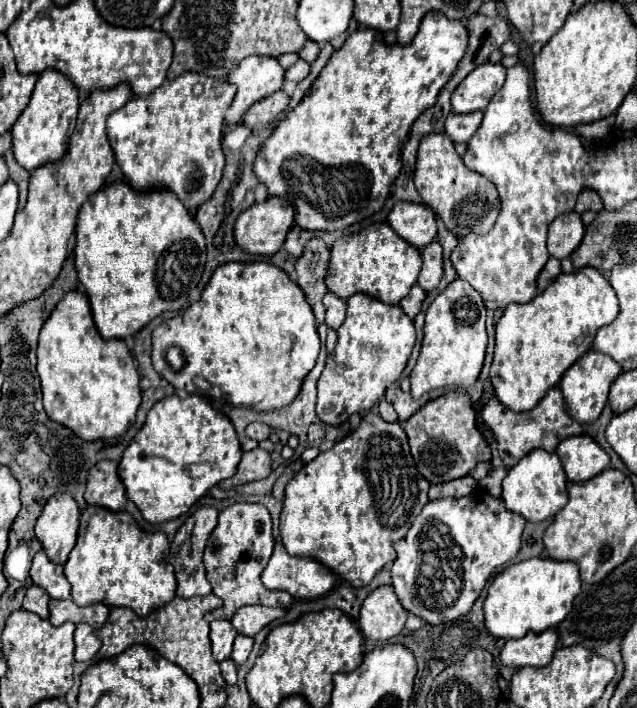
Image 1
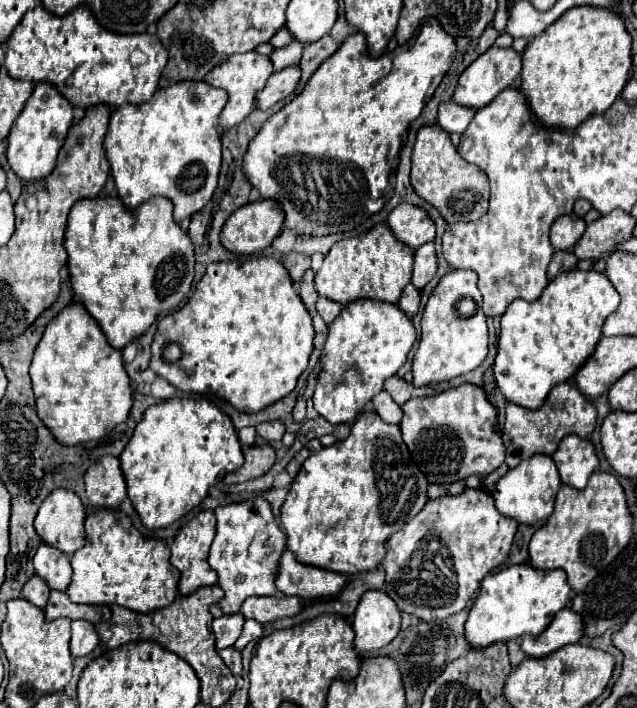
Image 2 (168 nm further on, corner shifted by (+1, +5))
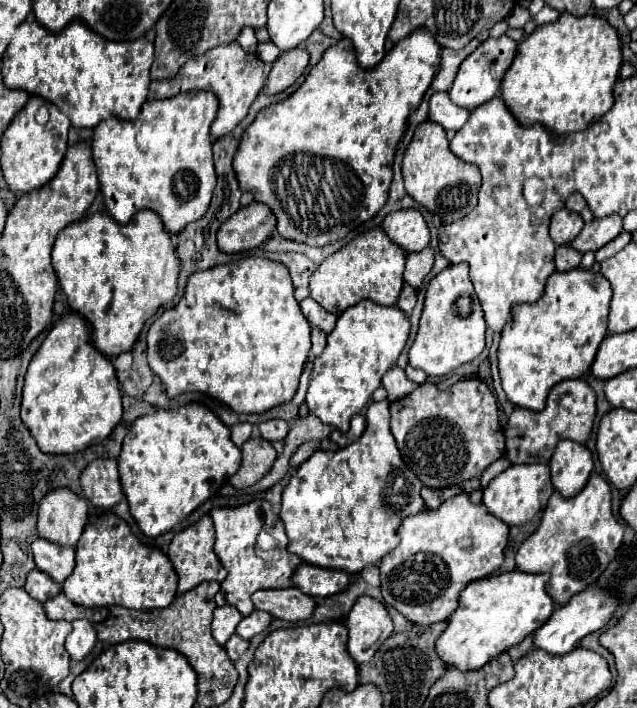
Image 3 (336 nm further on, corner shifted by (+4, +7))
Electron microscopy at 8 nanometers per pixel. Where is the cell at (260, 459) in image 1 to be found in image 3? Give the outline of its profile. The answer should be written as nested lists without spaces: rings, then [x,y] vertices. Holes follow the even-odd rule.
[[[262,437],[248,439],[242,445],[242,465],[228,479],[228,483],[236,489],[244,489],[244,487],[254,485],[256,481],[260,481],[268,473],[274,459],[276,459],[276,451],[270,445],[270,441],[266,441]]]

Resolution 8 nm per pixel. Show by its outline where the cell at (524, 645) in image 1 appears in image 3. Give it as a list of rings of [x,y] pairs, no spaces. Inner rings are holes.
[[[590,587],[588,591],[578,593],[576,597],[572,597],[566,605],[560,605],[554,609],[552,617],[548,619],[548,623],[544,623],[536,633],[534,633],[534,647],[544,649],[548,653],[568,653],[574,647],[578,647],[578,643],[594,633],[600,631],[608,619],[612,617],[616,609],[616,601],[612,601],[612,597],[608,597],[608,593],[604,593],[604,589],[598,587]]]

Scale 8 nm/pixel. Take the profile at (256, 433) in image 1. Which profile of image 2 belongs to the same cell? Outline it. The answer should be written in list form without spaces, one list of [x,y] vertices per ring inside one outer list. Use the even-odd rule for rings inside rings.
[[[265,421],[257,425],[257,433],[267,441],[281,441],[285,433],[285,425],[281,421]]]

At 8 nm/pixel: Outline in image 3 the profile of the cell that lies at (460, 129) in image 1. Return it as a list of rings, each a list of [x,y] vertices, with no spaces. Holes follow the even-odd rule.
[[[434,93],[430,99],[430,115],[428,119],[442,125],[446,131],[458,131],[468,121],[470,111],[454,105],[448,93]]]

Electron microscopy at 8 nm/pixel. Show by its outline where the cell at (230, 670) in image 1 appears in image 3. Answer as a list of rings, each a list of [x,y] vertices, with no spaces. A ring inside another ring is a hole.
[[[232,635],[232,637],[226,641],[224,649],[226,649],[230,661],[238,661],[238,659],[244,655],[244,651],[248,649],[248,641],[244,641],[244,639],[238,637],[238,635]]]

